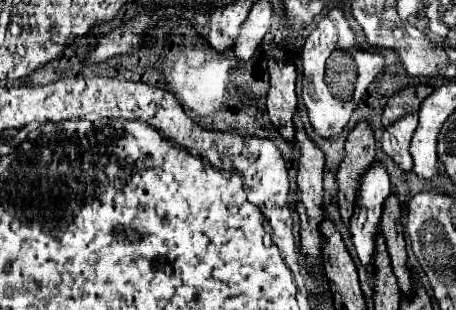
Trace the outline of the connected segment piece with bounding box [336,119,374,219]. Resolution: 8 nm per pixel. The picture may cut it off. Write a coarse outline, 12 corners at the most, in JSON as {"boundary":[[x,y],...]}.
{"boundary":[[362,119],[350,129],[336,171],[338,205],[352,215],[356,181],[374,159],[374,131]]}

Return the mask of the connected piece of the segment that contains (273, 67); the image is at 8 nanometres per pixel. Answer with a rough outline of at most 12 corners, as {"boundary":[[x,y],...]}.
{"boundary":[[268,61],[266,111],[294,141],[296,67]]}

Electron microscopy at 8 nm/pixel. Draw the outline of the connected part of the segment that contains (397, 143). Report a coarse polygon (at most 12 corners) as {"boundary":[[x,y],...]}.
{"boundary":[[408,113],[382,133],[382,149],[412,169],[410,139],[418,113]]}

